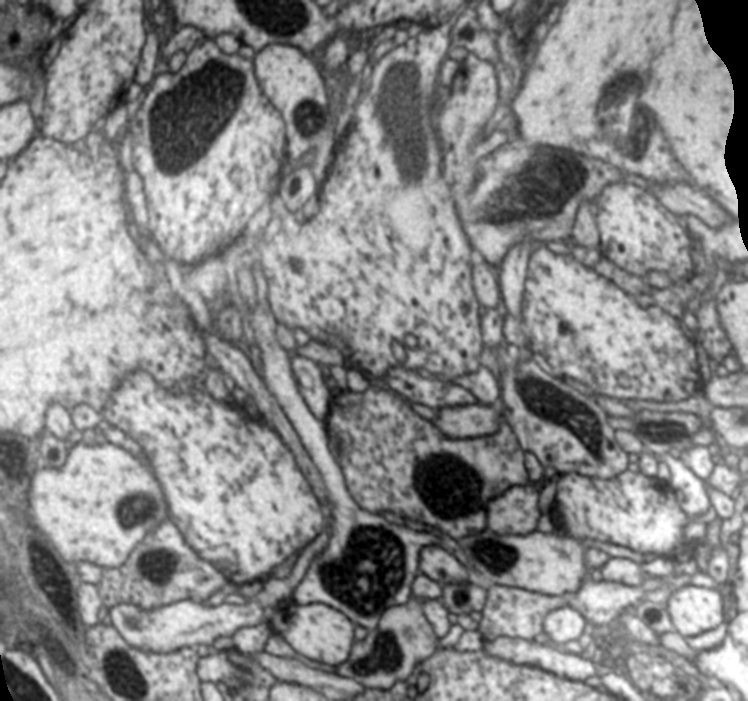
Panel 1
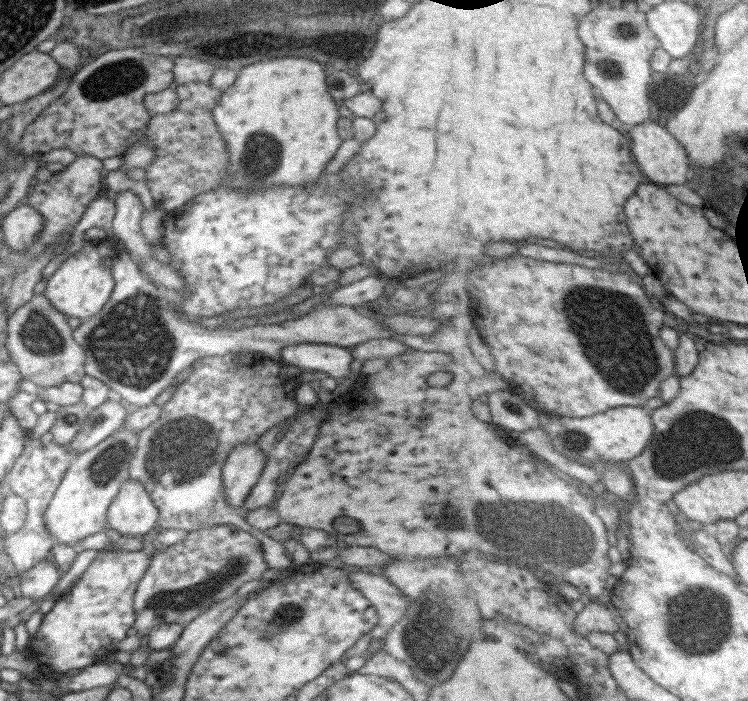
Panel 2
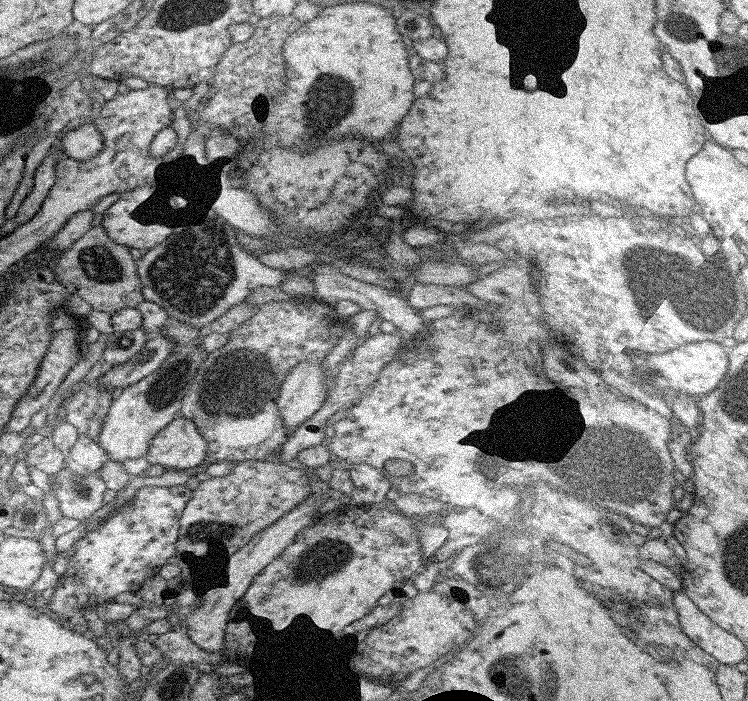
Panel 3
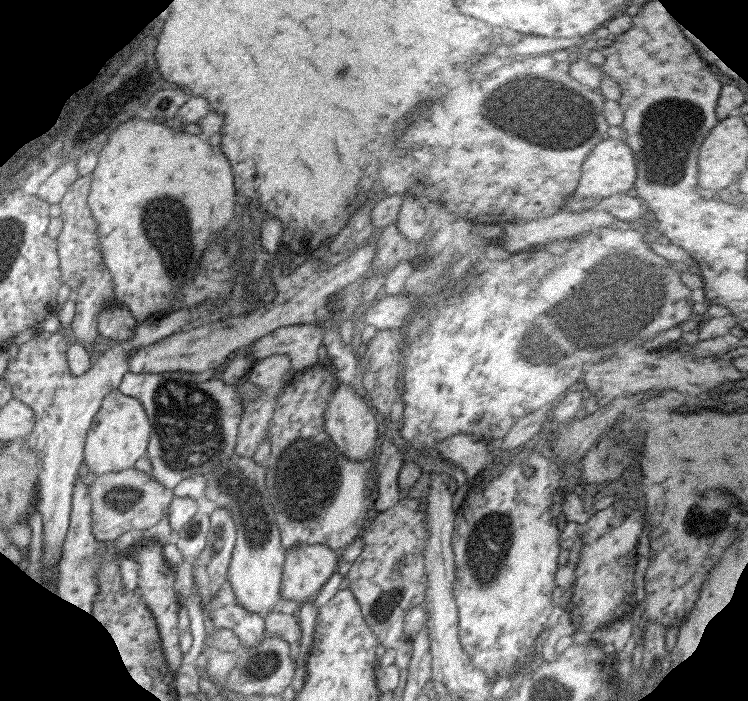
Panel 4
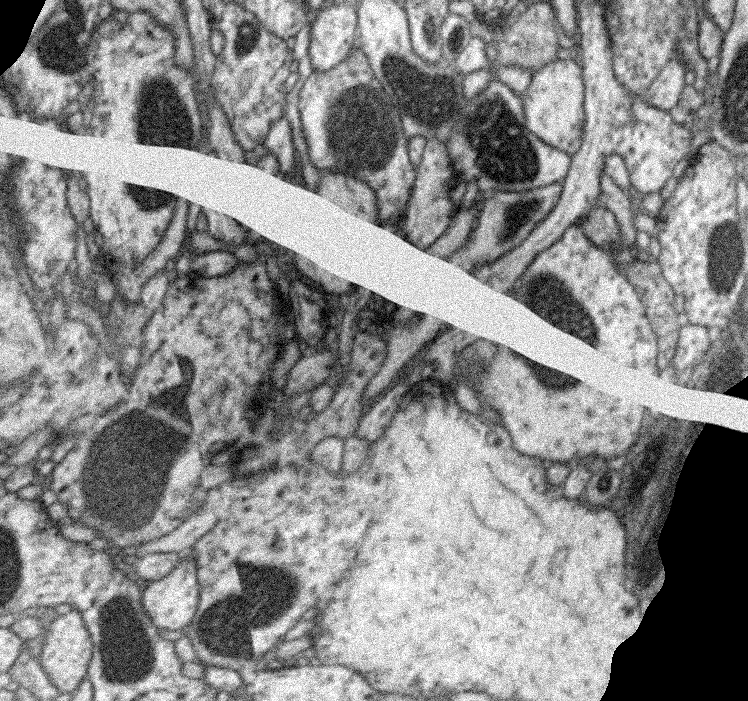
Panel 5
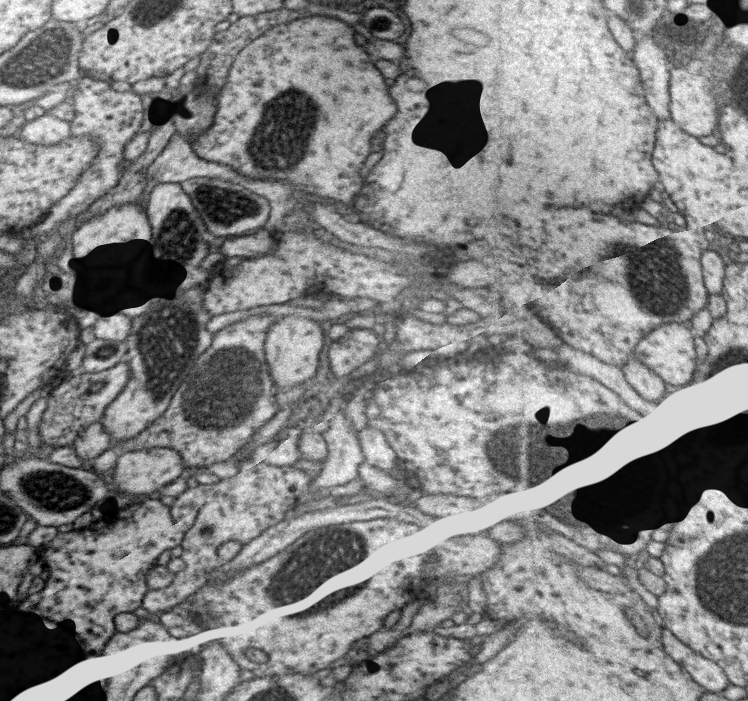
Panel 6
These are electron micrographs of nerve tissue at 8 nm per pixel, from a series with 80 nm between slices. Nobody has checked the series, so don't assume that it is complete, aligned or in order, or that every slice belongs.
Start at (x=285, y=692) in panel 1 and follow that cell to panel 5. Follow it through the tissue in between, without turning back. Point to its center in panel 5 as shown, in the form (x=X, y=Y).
(x=663, y=92)

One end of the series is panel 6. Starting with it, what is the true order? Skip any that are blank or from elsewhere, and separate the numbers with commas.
6, 5, 4, 3, 2, 1

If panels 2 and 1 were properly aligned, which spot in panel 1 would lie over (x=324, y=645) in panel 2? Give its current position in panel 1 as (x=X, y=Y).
(x=583, y=284)

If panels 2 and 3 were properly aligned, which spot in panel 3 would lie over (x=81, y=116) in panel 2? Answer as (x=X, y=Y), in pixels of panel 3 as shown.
(x=155, y=43)

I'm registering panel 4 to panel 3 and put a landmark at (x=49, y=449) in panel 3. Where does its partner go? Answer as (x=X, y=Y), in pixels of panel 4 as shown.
(x=218, y=660)

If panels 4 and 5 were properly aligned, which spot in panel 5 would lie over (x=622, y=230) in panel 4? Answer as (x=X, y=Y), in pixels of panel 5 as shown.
(x=138, y=543)

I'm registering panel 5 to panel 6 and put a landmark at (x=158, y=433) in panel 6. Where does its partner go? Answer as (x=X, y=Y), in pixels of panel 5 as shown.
(x=355, y=54)

